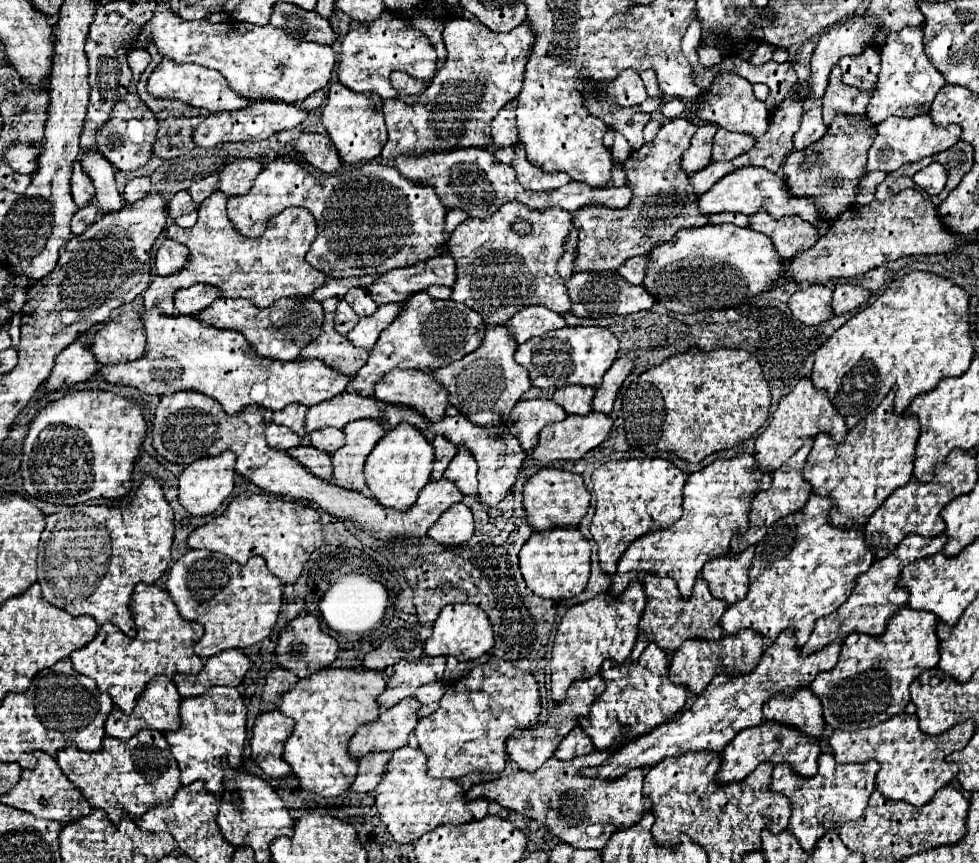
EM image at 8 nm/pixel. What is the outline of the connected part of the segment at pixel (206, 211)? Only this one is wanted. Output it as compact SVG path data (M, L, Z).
M214 192L198 208L198 222L192 228L180 228L176 224L172 224L168 228L168 238L170 240L176 240L176 242L180 242L180 244L184 244L184 246L190 248L190 262L178 274L172 274L172 276L156 276L154 278L154 282L150 284L150 288L144 294L144 308L146 310L158 308L164 316L174 316L176 314L174 300L172 300L174 298L174 292L178 288L190 288L194 284L212 284L214 288L220 290L222 298L246 298L246 300L252 300L256 308L268 308L270 304L274 304L276 300L286 298L286 296L310 294L318 286L324 284L326 276L322 272L314 270L304 260L308 248L312 246L312 242L316 238L316 222L314 222L314 218L312 218L310 212L306 212L304 208L286 208L284 212L280 212L278 216L274 216L270 220L270 226L266 228L266 234L262 238L250 240L250 238L240 236L232 228L228 216L226 216L226 202L228 202L228 198L222 192Z

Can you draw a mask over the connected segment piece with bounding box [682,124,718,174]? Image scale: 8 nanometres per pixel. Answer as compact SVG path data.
M704 124L696 130L690 148L682 156L682 170L686 174L706 168L706 164L712 160L712 138L716 130L716 124Z

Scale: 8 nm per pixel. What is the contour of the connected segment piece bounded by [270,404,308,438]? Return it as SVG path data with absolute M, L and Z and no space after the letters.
M290 404L286 406L284 410L278 410L278 412L272 412L272 422L274 424L282 424L282 426L288 426L290 430L294 430L300 438L304 438L304 416L306 416L306 406L302 404Z

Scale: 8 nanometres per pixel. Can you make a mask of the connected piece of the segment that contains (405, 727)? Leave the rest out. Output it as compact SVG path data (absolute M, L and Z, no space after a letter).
M406 698L396 706L382 710L378 720L362 724L350 740L350 754L362 758L370 752L396 750L408 744L408 736L414 732L420 704L416 698Z

